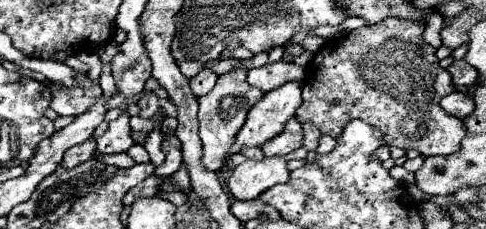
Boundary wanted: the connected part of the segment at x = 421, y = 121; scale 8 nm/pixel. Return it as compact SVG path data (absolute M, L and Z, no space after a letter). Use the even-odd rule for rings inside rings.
M399 18L383 20L381 24L357 28L347 36L331 38L317 50L311 64L305 68L303 80L303 104L297 110L299 122L311 122L321 132L333 138L341 134L341 128L353 118L361 118L371 126L383 130L387 146L399 146L403 150L415 148L423 156L449 156L459 152L465 136L463 120L445 114L439 106L439 97L453 92L453 82L447 70L439 66L435 48L423 40L425 26L421 22L409 22Z

